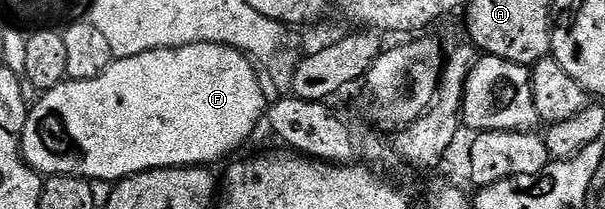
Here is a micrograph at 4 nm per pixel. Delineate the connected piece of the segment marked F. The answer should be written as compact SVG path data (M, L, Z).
M187 44L174 50L152 50L143 52L139 56L116 59L99 76L91 80L79 80L74 82L66 80L60 82L55 88L44 91L37 103L32 103L25 119L25 127L21 133L21 156L25 163L42 176L62 174L63 176L75 176L96 180L98 183L109 182L116 184L122 178L130 178L132 174L141 174L145 170L166 170L168 166L200 166L208 167L208 162L217 162L220 158L228 159L232 150L237 150L253 134L253 129L263 122L266 117L267 101L265 102L265 90L257 79L258 71L254 63L239 50L232 50L230 46L219 44Z

